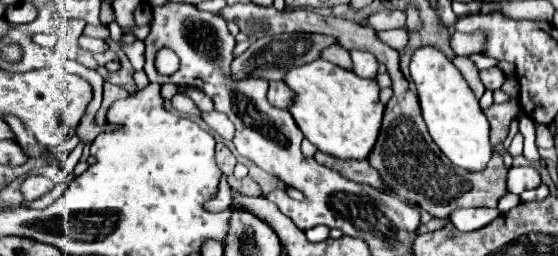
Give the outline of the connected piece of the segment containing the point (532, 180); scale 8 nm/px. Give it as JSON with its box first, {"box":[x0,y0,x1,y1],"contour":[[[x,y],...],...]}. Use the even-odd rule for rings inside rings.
{"box":[508,166,540,194],"contour":[[[520,166],[510,168],[508,172],[508,188],[512,194],[522,194],[526,190],[532,190],[540,184],[540,174],[532,166]]]}

